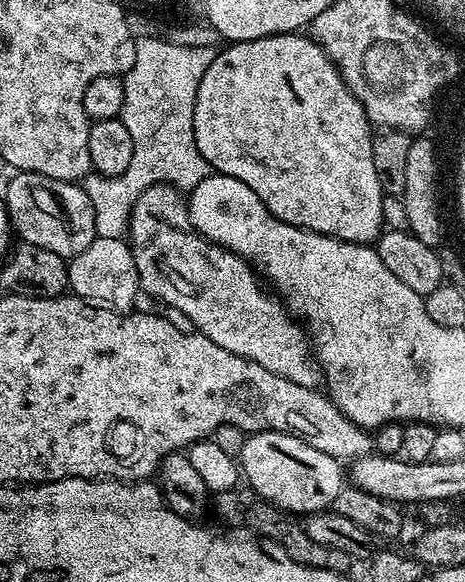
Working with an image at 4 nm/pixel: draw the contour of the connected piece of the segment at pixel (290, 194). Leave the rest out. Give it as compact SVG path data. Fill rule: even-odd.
M302 33L292 35L269 35L263 39L253 39L243 43L230 43L223 51L214 56L212 65L208 65L208 73L200 81L200 89L196 93L196 109L192 117L192 129L196 137L196 149L200 149L200 157L208 161L208 165L220 175L236 177L236 181L244 181L266 208L280 221L293 227L303 227L305 231L315 231L321 235L331 235L349 243L373 244L384 230L382 222L382 196L380 177L376 177L376 165L372 165L372 124L366 116L361 101L350 92L350 87L342 79L338 66L326 56L326 50L315 43L313 38Z

